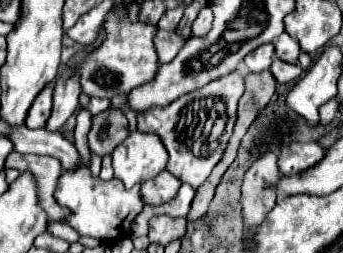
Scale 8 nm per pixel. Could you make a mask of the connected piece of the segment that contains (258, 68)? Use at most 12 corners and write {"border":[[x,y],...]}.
{"border":[[263,44],[245,56],[249,72],[271,66],[275,46]]}

